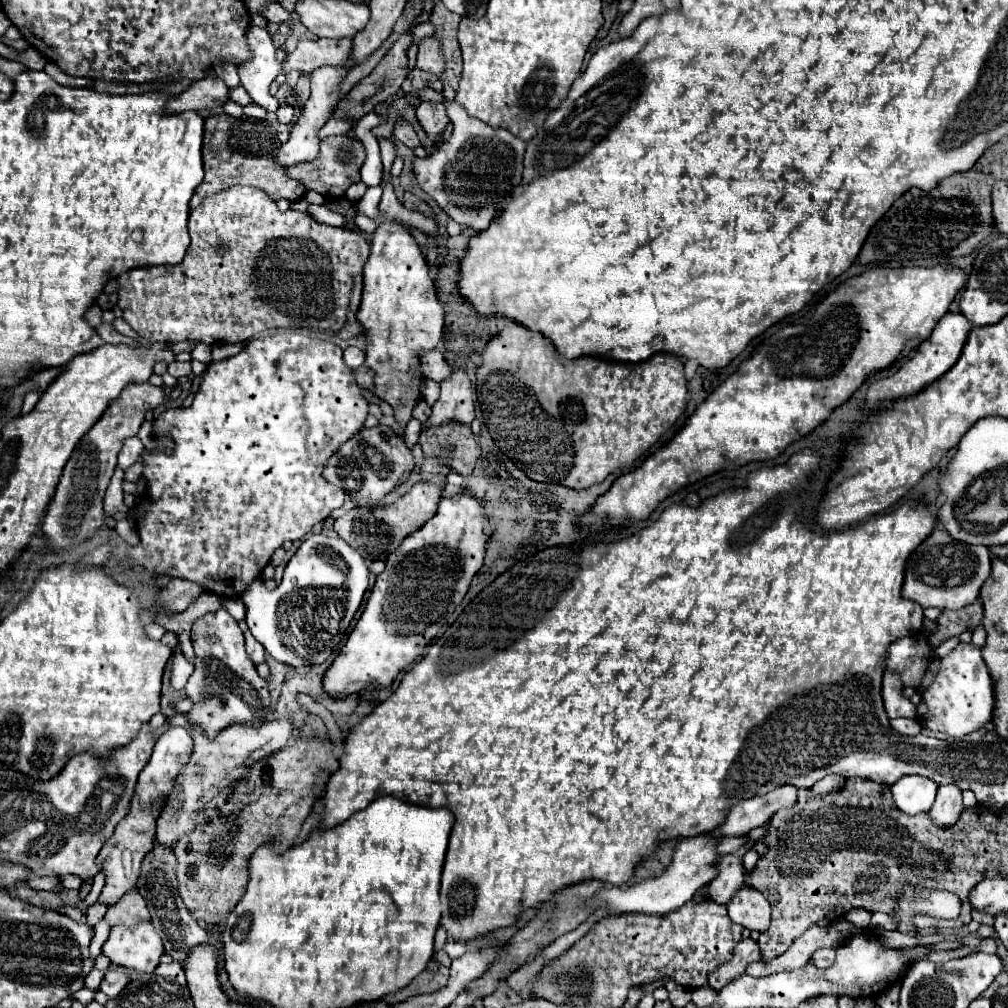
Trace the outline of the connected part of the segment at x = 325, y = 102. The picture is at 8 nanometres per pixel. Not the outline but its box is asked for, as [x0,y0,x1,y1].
[275,67,349,167]

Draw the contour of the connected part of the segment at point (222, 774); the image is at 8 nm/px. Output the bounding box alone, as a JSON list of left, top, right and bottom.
[157,719,293,849]

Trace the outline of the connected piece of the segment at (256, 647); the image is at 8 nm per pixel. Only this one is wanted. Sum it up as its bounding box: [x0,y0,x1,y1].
[245,631,265,665]

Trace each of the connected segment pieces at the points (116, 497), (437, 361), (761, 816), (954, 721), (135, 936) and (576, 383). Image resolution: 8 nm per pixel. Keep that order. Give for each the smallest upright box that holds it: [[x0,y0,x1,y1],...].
[[103,467,130,515],[421,351,451,383],[713,785,797,837],[917,643,993,737],[103,921,163,973],[477,321,687,489]]

